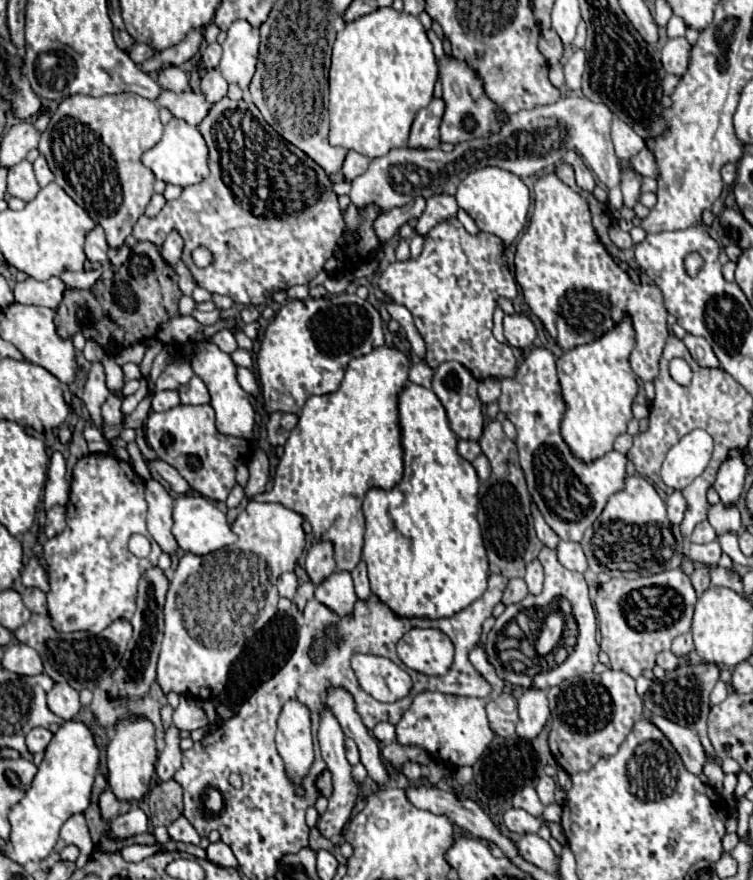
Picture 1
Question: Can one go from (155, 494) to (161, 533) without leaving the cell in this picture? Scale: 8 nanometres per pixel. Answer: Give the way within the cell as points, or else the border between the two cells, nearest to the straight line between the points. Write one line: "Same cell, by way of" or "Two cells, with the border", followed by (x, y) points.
Same cell, by way of (155, 513)

